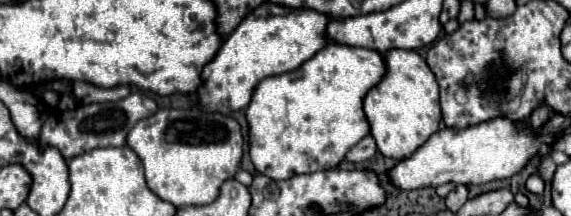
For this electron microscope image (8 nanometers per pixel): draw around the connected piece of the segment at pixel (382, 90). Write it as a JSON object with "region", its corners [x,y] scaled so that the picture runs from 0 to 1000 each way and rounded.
{"region":[[[683,231],[676,250],[676,352],[637,454],[637,519],[648,565],[662,694],[676,731],[718,731],[771,593],[767,380],[746,278],[725,231]]]}

